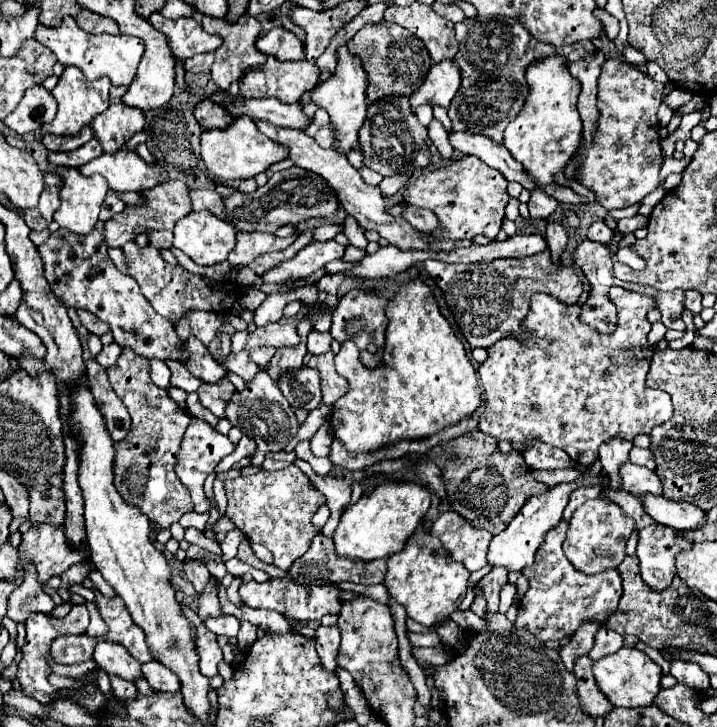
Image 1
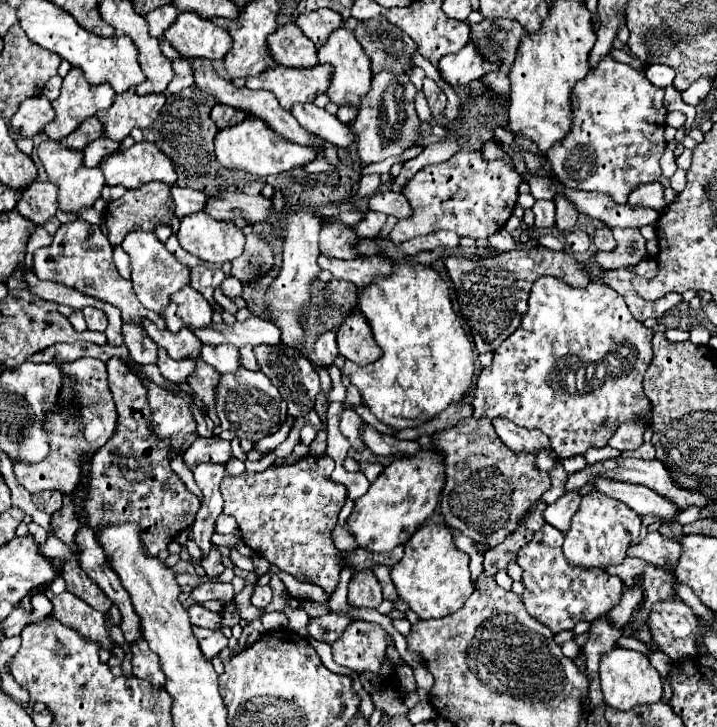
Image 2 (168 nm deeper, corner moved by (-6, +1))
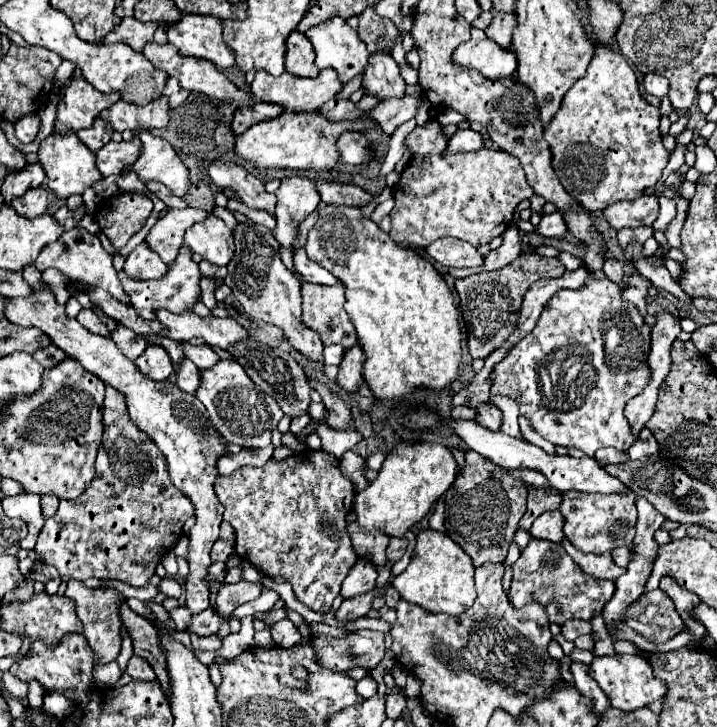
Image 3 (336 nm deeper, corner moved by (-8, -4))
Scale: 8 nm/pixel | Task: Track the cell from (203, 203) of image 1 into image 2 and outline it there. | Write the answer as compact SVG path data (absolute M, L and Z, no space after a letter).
M177 185L171 187L171 195L173 195L173 201L175 201L175 215L181 219L189 213L195 213L195 211L201 211L203 205L205 205L205 193L199 193L195 189L181 189Z

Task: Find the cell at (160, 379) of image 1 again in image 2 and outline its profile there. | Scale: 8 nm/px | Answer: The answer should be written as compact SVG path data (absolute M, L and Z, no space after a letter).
M123 323L121 333L123 333L123 341L131 353L131 359L135 363L139 363L139 365L156 364L157 345L153 345L149 335L145 331L141 331L141 327L137 327L137 323Z

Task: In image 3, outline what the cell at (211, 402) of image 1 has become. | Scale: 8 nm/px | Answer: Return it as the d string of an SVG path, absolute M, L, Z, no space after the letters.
M183 360L179 366L177 388L181 388L183 392L189 392L189 394L195 394L195 390L199 388L199 374L201 374L201 370L191 360Z

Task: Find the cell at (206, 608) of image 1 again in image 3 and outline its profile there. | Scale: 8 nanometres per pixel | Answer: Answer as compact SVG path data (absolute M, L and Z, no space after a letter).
M217 540L211 548L211 560L213 562L225 562L229 554L235 552L235 546L233 542L227 542L227 540Z

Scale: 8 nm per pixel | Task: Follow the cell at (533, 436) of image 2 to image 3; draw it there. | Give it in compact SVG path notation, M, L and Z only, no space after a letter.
M481 404L477 408L477 414L479 414L477 422L481 426L487 426L487 430L499 432L499 428L501 428L501 410L497 406L493 406L493 404Z

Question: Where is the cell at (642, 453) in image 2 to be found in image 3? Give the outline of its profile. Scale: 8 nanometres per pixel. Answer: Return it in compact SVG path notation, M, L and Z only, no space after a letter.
M649 438L649 440L633 442L633 446L627 450L627 454L629 454L629 460L639 460L639 458L657 454L657 450L659 450L659 446L657 446L655 438Z

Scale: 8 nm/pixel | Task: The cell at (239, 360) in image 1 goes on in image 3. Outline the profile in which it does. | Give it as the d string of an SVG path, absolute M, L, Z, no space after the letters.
M183 342L183 352L185 358L189 358L191 362L195 362L201 370L207 370L209 366L215 366L215 362L219 362L219 354L213 352L211 346L201 344L201 346L191 346L189 342Z

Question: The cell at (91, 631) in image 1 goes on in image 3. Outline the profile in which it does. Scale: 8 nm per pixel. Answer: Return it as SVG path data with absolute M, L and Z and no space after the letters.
M131 656L129 664L127 664L127 674L133 680L143 680L143 682L155 682L157 680L153 668L143 658L139 658L139 656Z

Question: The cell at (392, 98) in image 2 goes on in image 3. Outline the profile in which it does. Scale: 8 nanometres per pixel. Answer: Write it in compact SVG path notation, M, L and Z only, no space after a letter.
M377 52L369 56L369 66L363 74L363 90L379 100L405 96L405 80L391 54Z

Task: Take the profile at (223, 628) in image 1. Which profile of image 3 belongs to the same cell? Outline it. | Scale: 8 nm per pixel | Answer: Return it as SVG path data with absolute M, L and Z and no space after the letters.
M179 606L179 608L171 610L171 620L177 624L177 630L181 630L181 632L185 632L189 628L191 616L193 616L191 610L185 610L185 606Z

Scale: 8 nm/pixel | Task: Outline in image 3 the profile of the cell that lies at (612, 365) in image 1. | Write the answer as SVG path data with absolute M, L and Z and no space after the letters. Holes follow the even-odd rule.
M581 208L569 210L565 222L569 232L587 244L583 266L591 272L591 280L579 290L559 290L547 302L537 326L491 370L491 396L515 400L519 414L555 446L577 448L587 456L593 456L603 446L625 452L633 444L633 436L623 410L633 396L643 392L651 378L651 368L647 366L651 328L639 310L621 298L619 286L603 274L603 242L593 228L589 212ZM611 328L621 330L623 342L609 354L607 364L605 334Z

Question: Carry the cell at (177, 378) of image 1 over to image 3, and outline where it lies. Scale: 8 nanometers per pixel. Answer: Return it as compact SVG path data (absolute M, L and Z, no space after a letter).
M147 346L147 350L135 360L135 364L145 376L151 376L155 380L167 380L173 370L171 358L161 346Z

